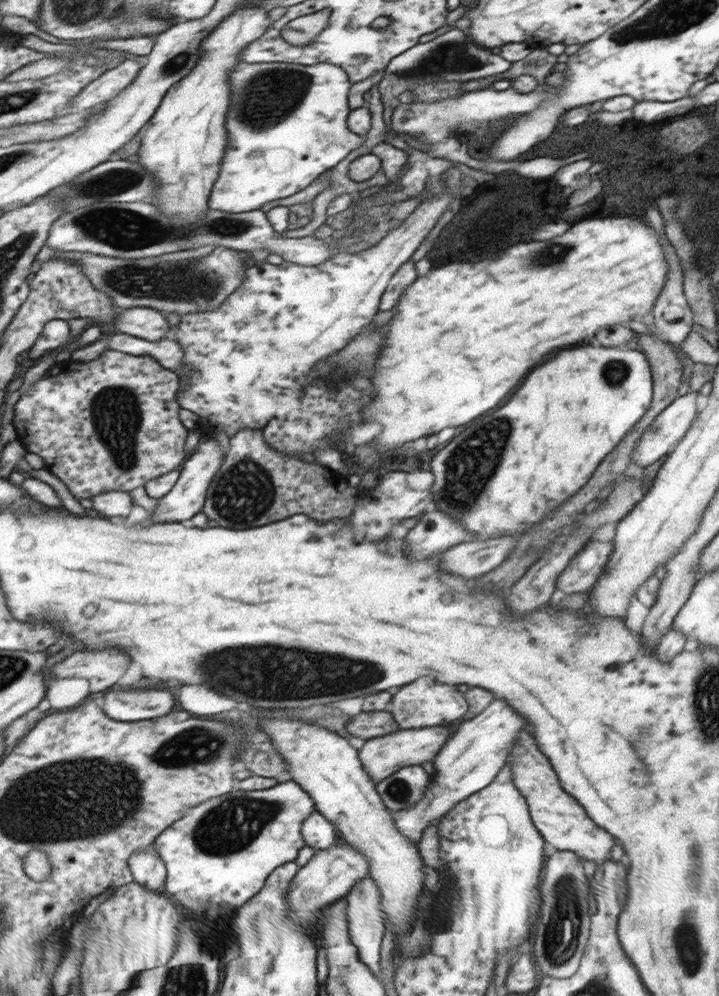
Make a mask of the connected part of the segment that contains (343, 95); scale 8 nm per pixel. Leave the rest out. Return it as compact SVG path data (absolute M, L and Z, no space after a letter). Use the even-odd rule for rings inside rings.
M244 61L237 64L229 72L231 101L225 122L228 133L226 154L221 160L218 182L214 183L208 199L209 208L231 213L258 210L266 202L292 196L310 186L323 172L342 162L352 150L358 150L365 140L351 131L344 120L344 104L348 104L348 90L352 85L346 74L343 68L334 64L304 66L286 62L252 64ZM310 90L326 90L326 96L330 96L326 98L330 104L326 104L324 114L316 116L316 128L310 128Z

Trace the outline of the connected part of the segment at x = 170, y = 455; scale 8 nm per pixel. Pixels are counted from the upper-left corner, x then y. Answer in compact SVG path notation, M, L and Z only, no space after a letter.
M107 349L94 362L72 362L66 360L60 366L54 366L52 370L48 370L50 374L44 374L28 392L22 393L18 404L14 405L13 425L15 426L17 436L20 442L26 444L36 444L36 450L28 450L28 452L36 452L46 460L46 466L58 466L58 470L54 470L54 474L68 486L68 490L74 494L75 498L90 498L98 496L103 492L110 490L124 490L129 493L130 490L145 486L145 484L153 478L158 478L171 470L182 470L182 466L190 459L191 454L186 454L186 440L190 434L190 426L186 426L186 418L182 418L182 405L179 401L179 396L182 396L182 384L180 384L180 376L176 375L168 367L163 367L156 359L148 356L133 356L124 354L124 352L116 352L116 350Z

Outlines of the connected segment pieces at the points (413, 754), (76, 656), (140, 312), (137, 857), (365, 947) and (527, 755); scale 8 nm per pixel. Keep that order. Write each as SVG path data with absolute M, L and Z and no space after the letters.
M432 726L416 728L416 730L414 728L412 730L399 729L386 736L368 739L359 751L359 757L365 771L373 778L375 784L378 784L381 780L388 778L401 768L412 766L413 764L421 765L424 762L432 762L438 751L443 748L453 733L453 727L449 726Z
M103 648L102 652L76 650L63 661L50 664L50 668L45 672L54 679L85 678L90 680L92 692L100 692L116 684L118 678L124 676L128 664L130 658L124 652L116 652L112 648Z
M138 306L120 314L118 332L132 334L149 342L158 342L162 341L164 334L168 332L168 322L158 310Z
M153 844L135 852L129 859L129 869L132 871L134 882L156 893L164 891L166 866L157 855Z
M371 878L362 880L351 888L347 894L347 909L345 916L348 921L348 936L350 942L358 949L359 959L368 966L374 973L374 976L380 980L382 978L380 962L380 947L384 937L385 919L381 911L381 897L379 896L378 887Z
M526 728L517 736L507 763L511 764L514 784L526 800L534 827L545 842L557 850L568 850L582 859L594 861L598 866L609 861L617 840L605 829L596 826L584 808L562 788L550 759L540 750L536 739Z

